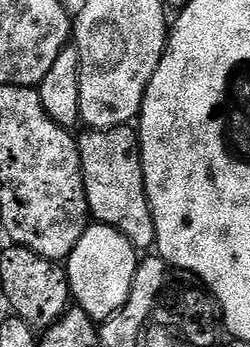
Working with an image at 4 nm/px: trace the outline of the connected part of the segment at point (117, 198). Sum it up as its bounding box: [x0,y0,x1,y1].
[78,125,156,252]

